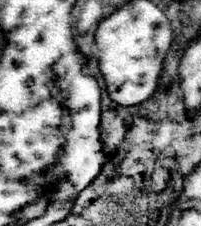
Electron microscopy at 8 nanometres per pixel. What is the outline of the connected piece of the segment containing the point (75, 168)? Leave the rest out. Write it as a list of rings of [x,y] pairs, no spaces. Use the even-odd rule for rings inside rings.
[[[91,100],[91,104],[81,104],[77,108],[71,106],[67,110],[71,110],[71,112],[69,112],[69,124],[63,130],[63,134],[65,134],[65,154],[61,156],[61,164],[63,164],[63,172],[67,172],[67,180],[75,188],[85,188],[85,186],[89,186],[99,176],[103,164],[107,162],[107,156],[103,152],[101,132],[99,132],[101,108],[97,112],[97,108],[93,106],[93,100]]]

